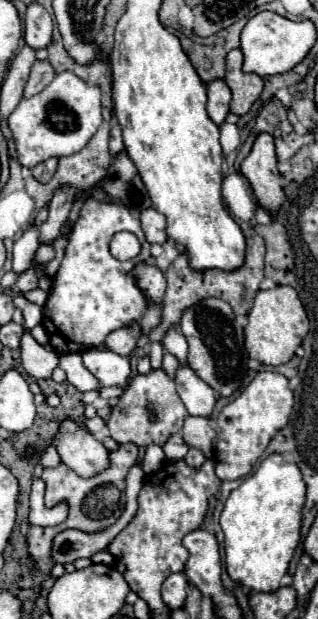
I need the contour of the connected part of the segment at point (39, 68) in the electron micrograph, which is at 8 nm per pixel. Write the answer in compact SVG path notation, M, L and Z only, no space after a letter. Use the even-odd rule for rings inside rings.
M36 61L32 65L32 71L30 71L30 77L28 77L28 83L24 87L24 97L32 97L36 93L40 93L52 79L54 79L54 69L48 61Z

